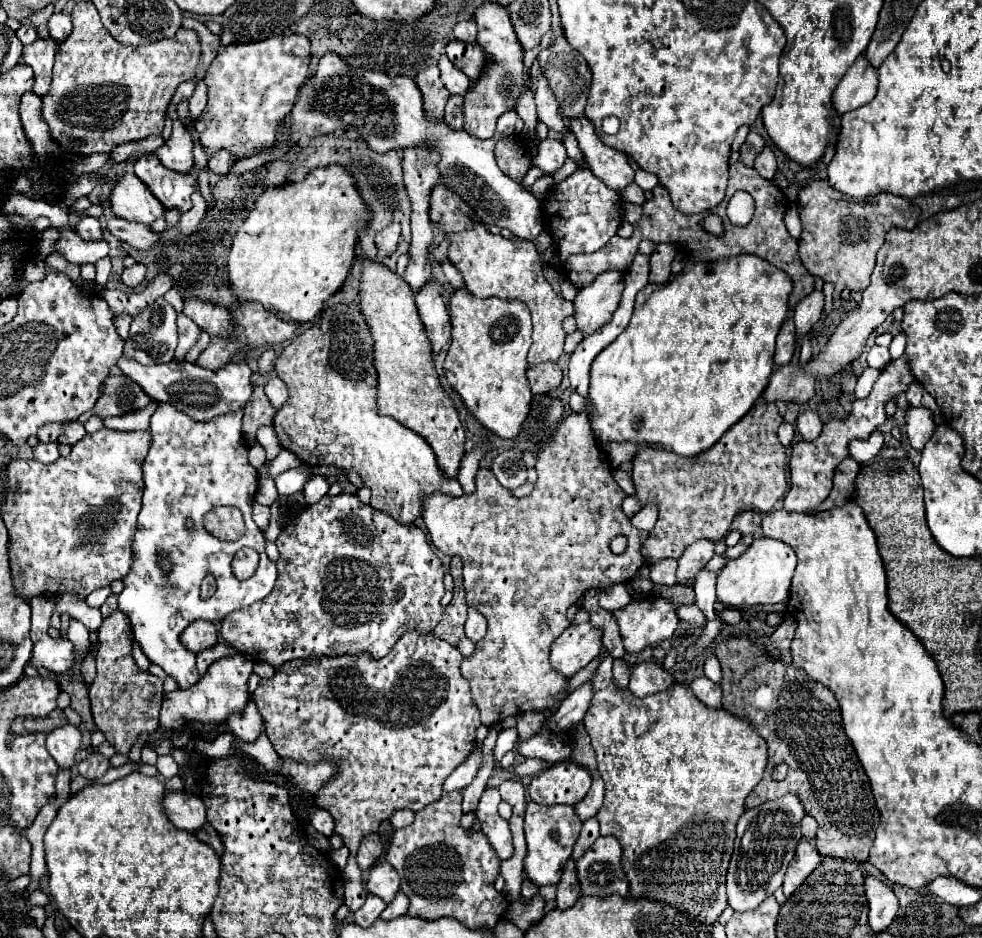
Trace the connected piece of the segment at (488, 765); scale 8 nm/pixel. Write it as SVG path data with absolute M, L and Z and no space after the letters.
M485 760L485 764L481 766L481 770L479 770L479 774L475 776L475 780L463 790L463 812L467 812L467 810L475 810L477 808L477 804L479 804L479 798L481 798L481 792L485 790L485 786L487 786L487 780L489 780L489 776L491 776L491 772L493 772L493 768L495 768L495 764L493 764L493 760Z

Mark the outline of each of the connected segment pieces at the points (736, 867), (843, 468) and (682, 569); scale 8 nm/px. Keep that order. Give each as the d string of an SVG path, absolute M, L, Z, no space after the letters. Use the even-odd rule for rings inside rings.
M789 794L747 810L737 822L737 840L727 870L727 900L735 912L749 912L759 908L781 884L795 848L801 840L799 822L805 816L797 796Z
M847 458L835 472L835 484L833 484L833 490L831 490L829 498L825 500L825 504L821 508L815 508L815 512L829 510L837 504L843 504L853 492L853 480L855 480L857 472L859 472L859 464L853 458Z
M697 540L693 542L683 556L679 558L679 568L677 568L677 582L683 582L691 576L695 576L715 554L715 542L713 540Z

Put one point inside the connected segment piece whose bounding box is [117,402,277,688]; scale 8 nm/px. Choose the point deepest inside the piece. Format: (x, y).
(192, 467)

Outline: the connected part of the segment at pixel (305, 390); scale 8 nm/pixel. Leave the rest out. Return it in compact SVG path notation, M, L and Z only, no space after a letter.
M357 304L327 306L319 322L283 350L275 370L289 388L289 400L277 410L273 428L279 444L307 466L355 470L371 490L373 508L391 514L401 524L413 524L421 518L423 498L429 492L463 494L459 482L441 472L425 438L395 418L377 414L373 338L365 328L365 320L361 320Z

